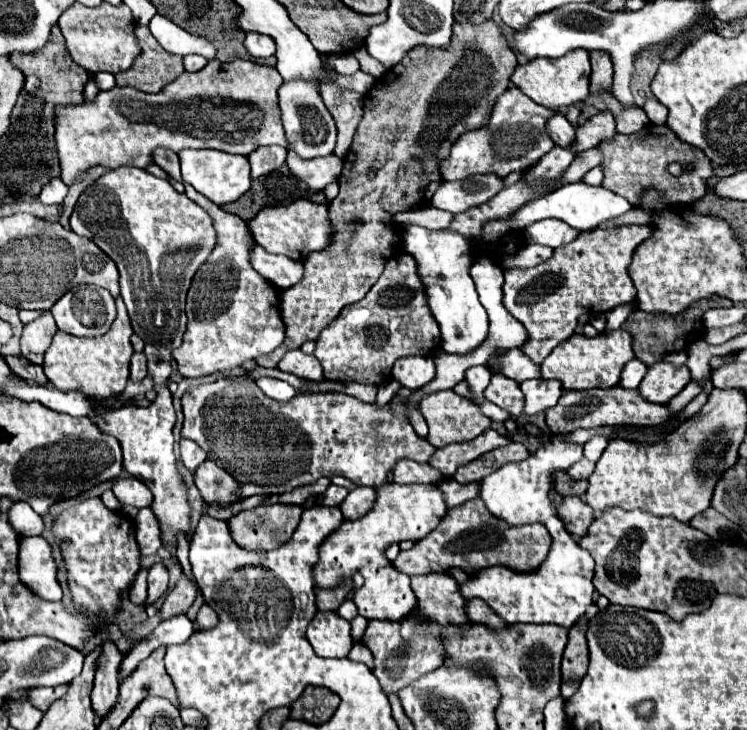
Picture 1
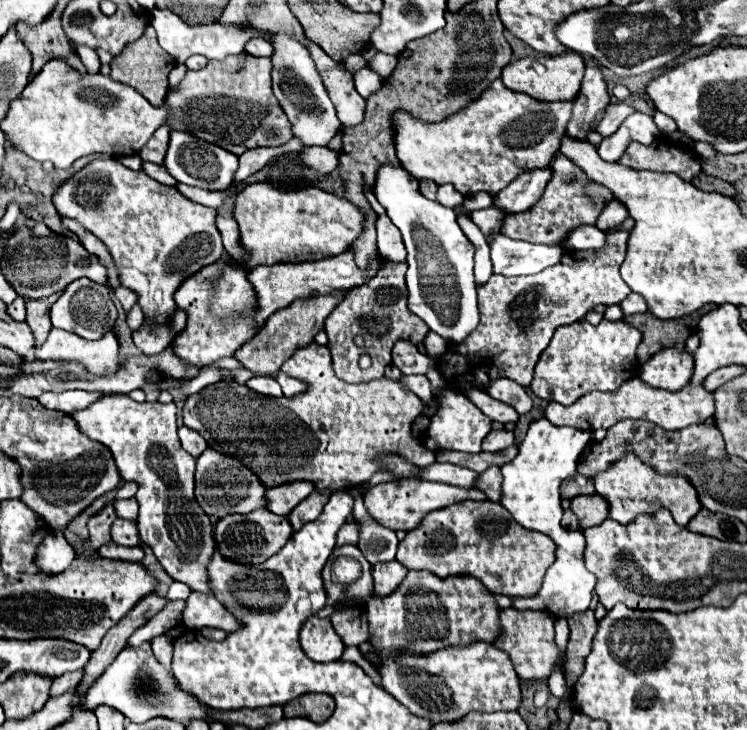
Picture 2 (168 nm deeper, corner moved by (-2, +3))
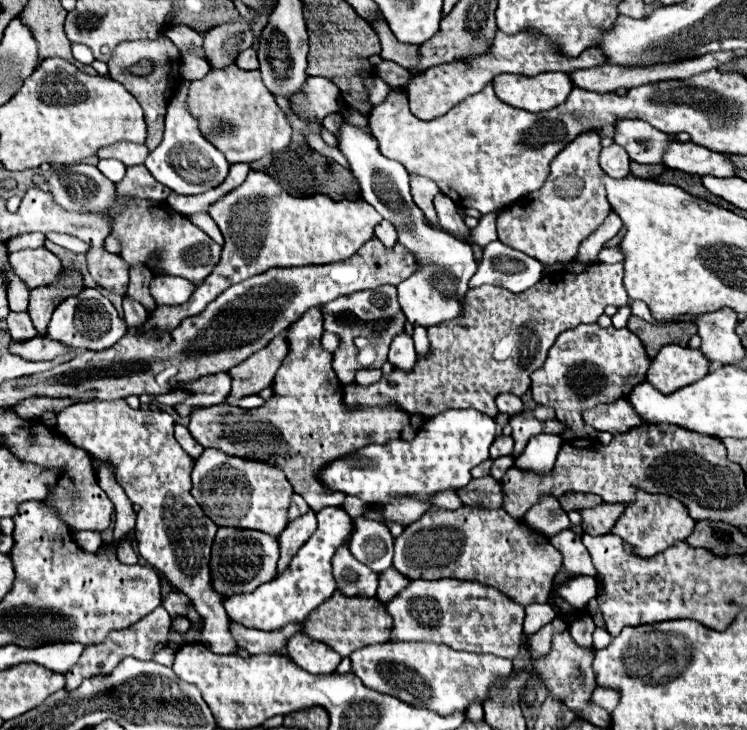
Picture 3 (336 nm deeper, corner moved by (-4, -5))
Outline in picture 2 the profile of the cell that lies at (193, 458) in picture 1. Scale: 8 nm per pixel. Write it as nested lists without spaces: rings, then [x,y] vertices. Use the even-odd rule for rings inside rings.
[[[180,426],[178,428],[178,436],[180,436],[180,442],[182,442],[182,448],[190,456],[194,456],[194,458],[198,458],[206,450],[206,446],[208,446],[206,440],[198,432],[194,432],[194,430],[186,428],[186,426]]]

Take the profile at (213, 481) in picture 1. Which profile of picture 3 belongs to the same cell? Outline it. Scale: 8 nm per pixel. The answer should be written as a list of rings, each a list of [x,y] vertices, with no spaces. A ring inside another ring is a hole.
[[[216,448],[204,450],[192,470],[192,496],[202,506],[206,516],[218,526],[250,528],[280,536],[288,524],[286,510],[290,504],[290,494],[292,486],[288,486],[288,480],[280,468],[224,456],[224,452]]]

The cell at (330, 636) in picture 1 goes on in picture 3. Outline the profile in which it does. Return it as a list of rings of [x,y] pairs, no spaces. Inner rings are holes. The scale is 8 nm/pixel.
[[[296,632],[288,640],[288,656],[310,674],[332,674],[340,664],[340,656],[324,646],[324,642],[308,638],[304,632]]]

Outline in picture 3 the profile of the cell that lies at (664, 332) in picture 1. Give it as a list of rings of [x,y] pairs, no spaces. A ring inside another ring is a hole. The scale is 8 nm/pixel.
[[[630,316],[628,328],[642,340],[646,354],[654,358],[666,344],[688,346],[688,338],[696,334],[694,322],[672,322],[672,324],[650,324],[636,316]]]

